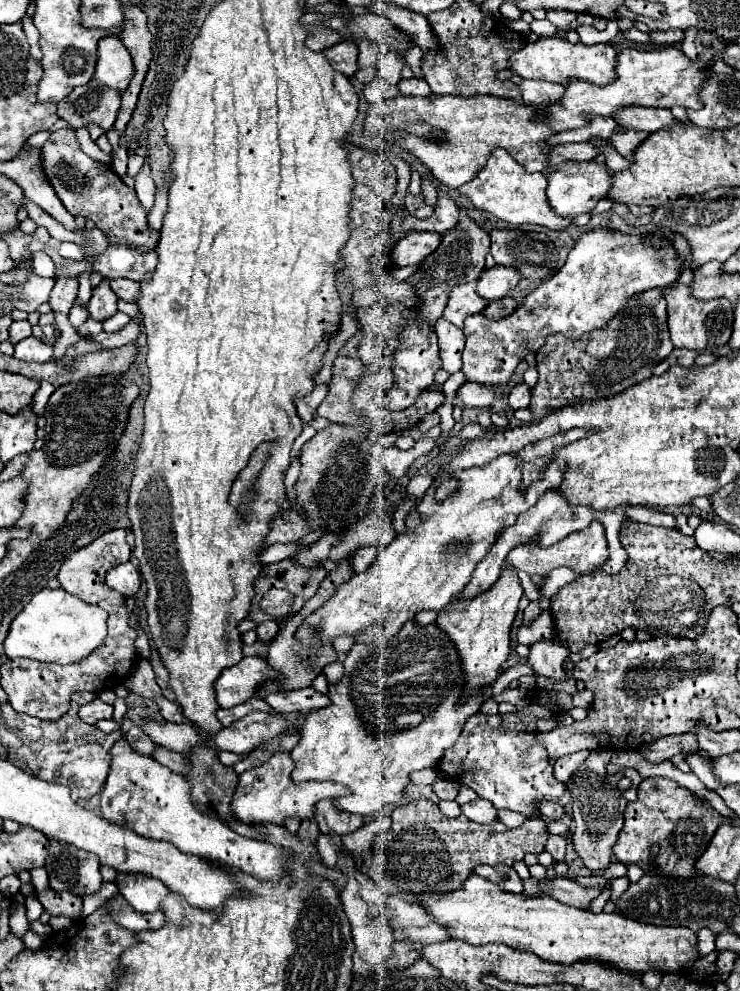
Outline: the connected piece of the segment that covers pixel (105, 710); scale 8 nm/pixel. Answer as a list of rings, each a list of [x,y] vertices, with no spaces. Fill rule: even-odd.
[[[94,698],[92,702],[88,702],[86,706],[80,708],[80,718],[88,724],[96,724],[98,720],[112,720],[112,712],[114,712],[114,706],[112,704],[106,704],[102,702],[100,698]]]

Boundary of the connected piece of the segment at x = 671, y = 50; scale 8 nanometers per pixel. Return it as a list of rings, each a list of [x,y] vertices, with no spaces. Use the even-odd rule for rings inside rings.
[[[668,46],[668,48],[658,48],[658,50],[634,50],[634,48],[626,48],[620,52],[618,56],[618,80],[606,86],[598,86],[592,82],[582,82],[582,80],[574,80],[566,86],[564,98],[560,102],[548,104],[548,106],[540,106],[540,110],[548,112],[550,118],[540,120],[550,124],[550,128],[554,128],[554,132],[562,132],[562,130],[570,130],[570,128],[580,128],[586,126],[588,120],[582,116],[586,112],[592,114],[600,114],[600,116],[610,116],[614,114],[618,108],[626,108],[626,106],[652,106],[652,108],[674,108],[674,106],[682,106],[682,108],[692,108],[692,110],[700,110],[704,104],[698,98],[698,92],[702,88],[702,84],[708,80],[708,68],[710,62],[714,58],[714,50],[704,50],[702,54],[698,54],[694,60],[690,60],[680,48],[676,46]]]

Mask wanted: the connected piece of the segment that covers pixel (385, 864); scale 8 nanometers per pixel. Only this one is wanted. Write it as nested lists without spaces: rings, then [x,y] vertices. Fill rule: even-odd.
[[[412,800],[392,810],[390,830],[376,836],[372,844],[372,864],[404,896],[418,896],[422,892],[442,894],[458,888],[478,865],[512,866],[528,852],[540,854],[548,836],[546,824],[538,816],[530,816],[520,828],[510,830],[500,820],[494,824],[478,824],[466,816],[448,818],[430,800]]]

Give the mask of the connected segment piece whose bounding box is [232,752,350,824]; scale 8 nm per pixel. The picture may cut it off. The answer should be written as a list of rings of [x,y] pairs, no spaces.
[[[276,752],[262,766],[250,768],[244,774],[240,774],[240,784],[232,798],[236,818],[242,822],[272,822],[272,824],[284,824],[284,818],[288,816],[298,816],[300,820],[304,820],[312,818],[312,810],[318,800],[340,798],[350,794],[350,790],[334,782],[294,782],[290,778],[292,768],[294,762],[290,758],[290,752]]]

